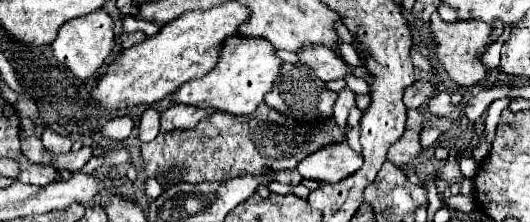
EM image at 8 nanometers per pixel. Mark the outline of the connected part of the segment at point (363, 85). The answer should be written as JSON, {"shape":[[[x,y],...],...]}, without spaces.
{"shape":[[[345,74],[345,82],[347,87],[356,94],[366,95],[370,92],[368,83],[361,80],[361,78],[357,78],[355,74]]]}

